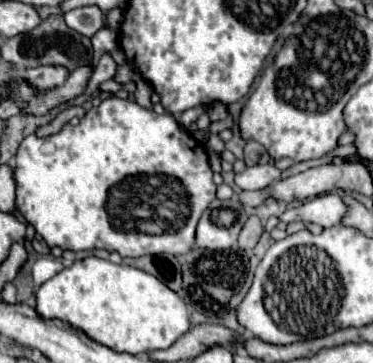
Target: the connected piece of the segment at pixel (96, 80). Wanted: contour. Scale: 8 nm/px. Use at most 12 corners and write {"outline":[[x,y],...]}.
{"outline":[[107,53],[101,55],[85,93],[97,85],[113,79],[117,65]]}

